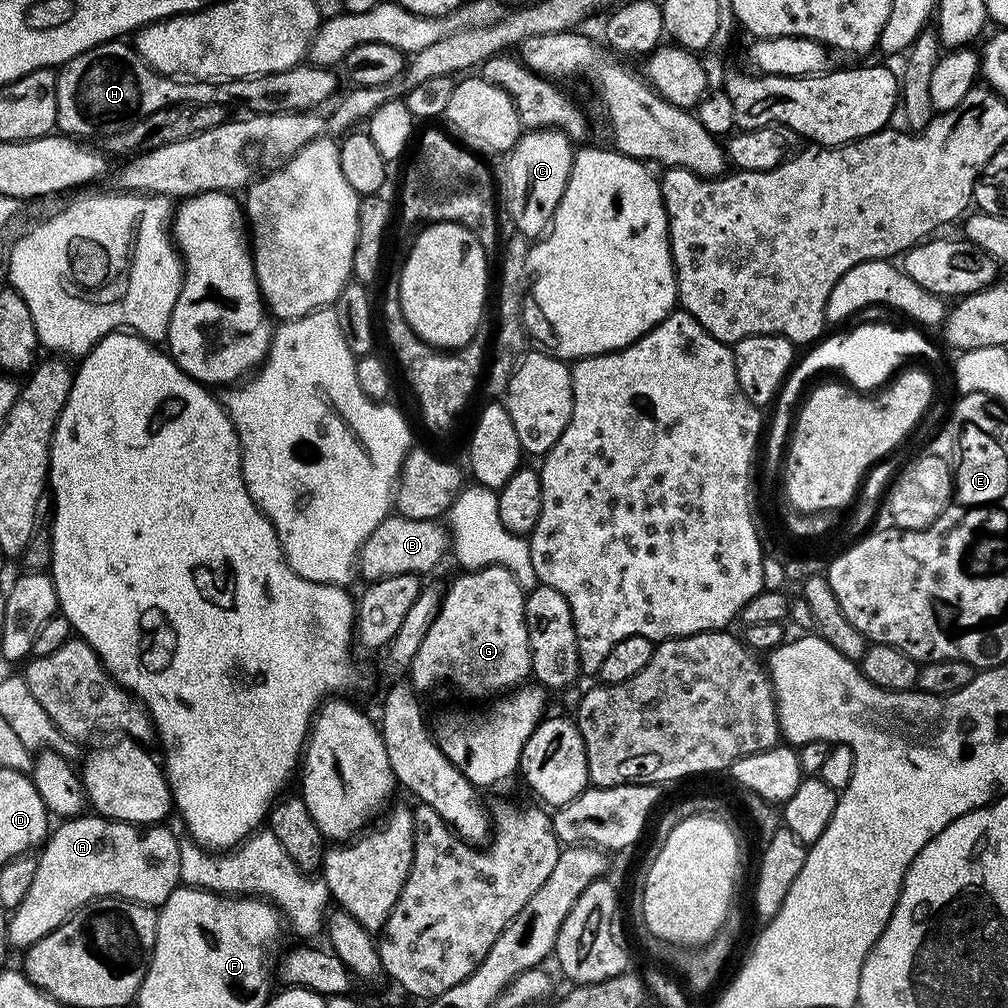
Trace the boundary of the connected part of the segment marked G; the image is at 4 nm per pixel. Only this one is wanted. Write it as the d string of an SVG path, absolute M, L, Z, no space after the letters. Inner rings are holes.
M497 564L489 568L464 570L459 574L461 576L452 585L447 585L438 618L434 618L434 626L430 626L426 638L422 638L422 646L418 646L418 654L414 654L410 683L420 694L449 684L454 691L461 692L472 700L487 701L489 698L507 694L513 688L519 688L532 676L530 638L526 634L524 613L526 592L518 586L510 570Z

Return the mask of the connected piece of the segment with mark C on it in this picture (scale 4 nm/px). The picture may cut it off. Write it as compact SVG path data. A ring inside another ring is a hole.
M534 128L525 131L520 141L506 154L508 160L504 164L504 177L499 177L498 192L502 197L502 208L508 211L512 224L517 233L525 236L529 242L535 242L547 233L552 226L552 219L558 210L558 202L562 202L562 194L566 190L566 182L570 178L574 141L565 132L556 128Z

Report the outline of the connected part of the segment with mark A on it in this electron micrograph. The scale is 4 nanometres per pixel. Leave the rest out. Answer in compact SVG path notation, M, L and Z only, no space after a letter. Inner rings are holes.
M81 814L65 819L51 829L38 852L34 883L22 898L22 906L11 909L8 917L8 943L13 949L26 950L34 942L46 938L58 926L79 913L95 896L112 896L116 900L133 900L136 904L159 906L181 883L179 876L179 848L181 841L168 826L141 826L121 820L107 820L105 816Z

